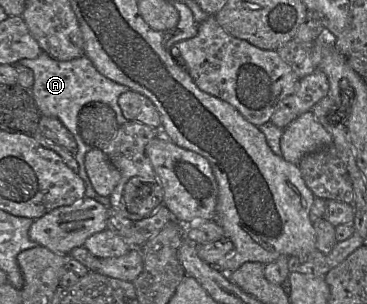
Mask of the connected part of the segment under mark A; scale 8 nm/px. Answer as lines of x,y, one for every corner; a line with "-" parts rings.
42,52
35,59
23,59
18,64
29,68
33,72
34,83
30,93
39,113
57,119
74,137
77,144
75,159
79,165
77,174
84,182
85,198
94,199
102,205
110,207
109,198
102,197
94,191
86,173
85,155
93,148
85,144
79,135
78,115
80,110
88,104
103,103
114,111
120,126
126,123
127,120
124,118
118,105
118,98
122,93
130,89
101,75
85,55
70,61
57,61

